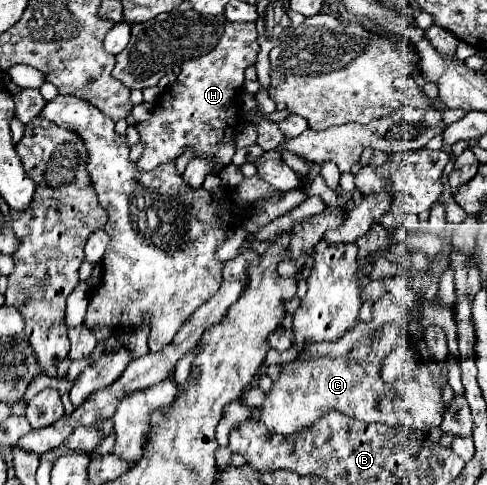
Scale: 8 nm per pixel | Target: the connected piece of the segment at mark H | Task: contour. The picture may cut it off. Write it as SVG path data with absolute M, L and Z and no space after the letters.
M226 22L224 34L212 52L184 62L176 82L164 90L154 104L152 116L146 122L136 124L140 142L144 144L136 168L150 172L160 164L168 164L182 156L186 148L192 148L196 158L216 158L218 162L210 174L220 174L220 170L232 162L236 152L234 140L240 126L238 112L234 112L234 98L242 90L246 66L256 62L258 50L254 22Z

